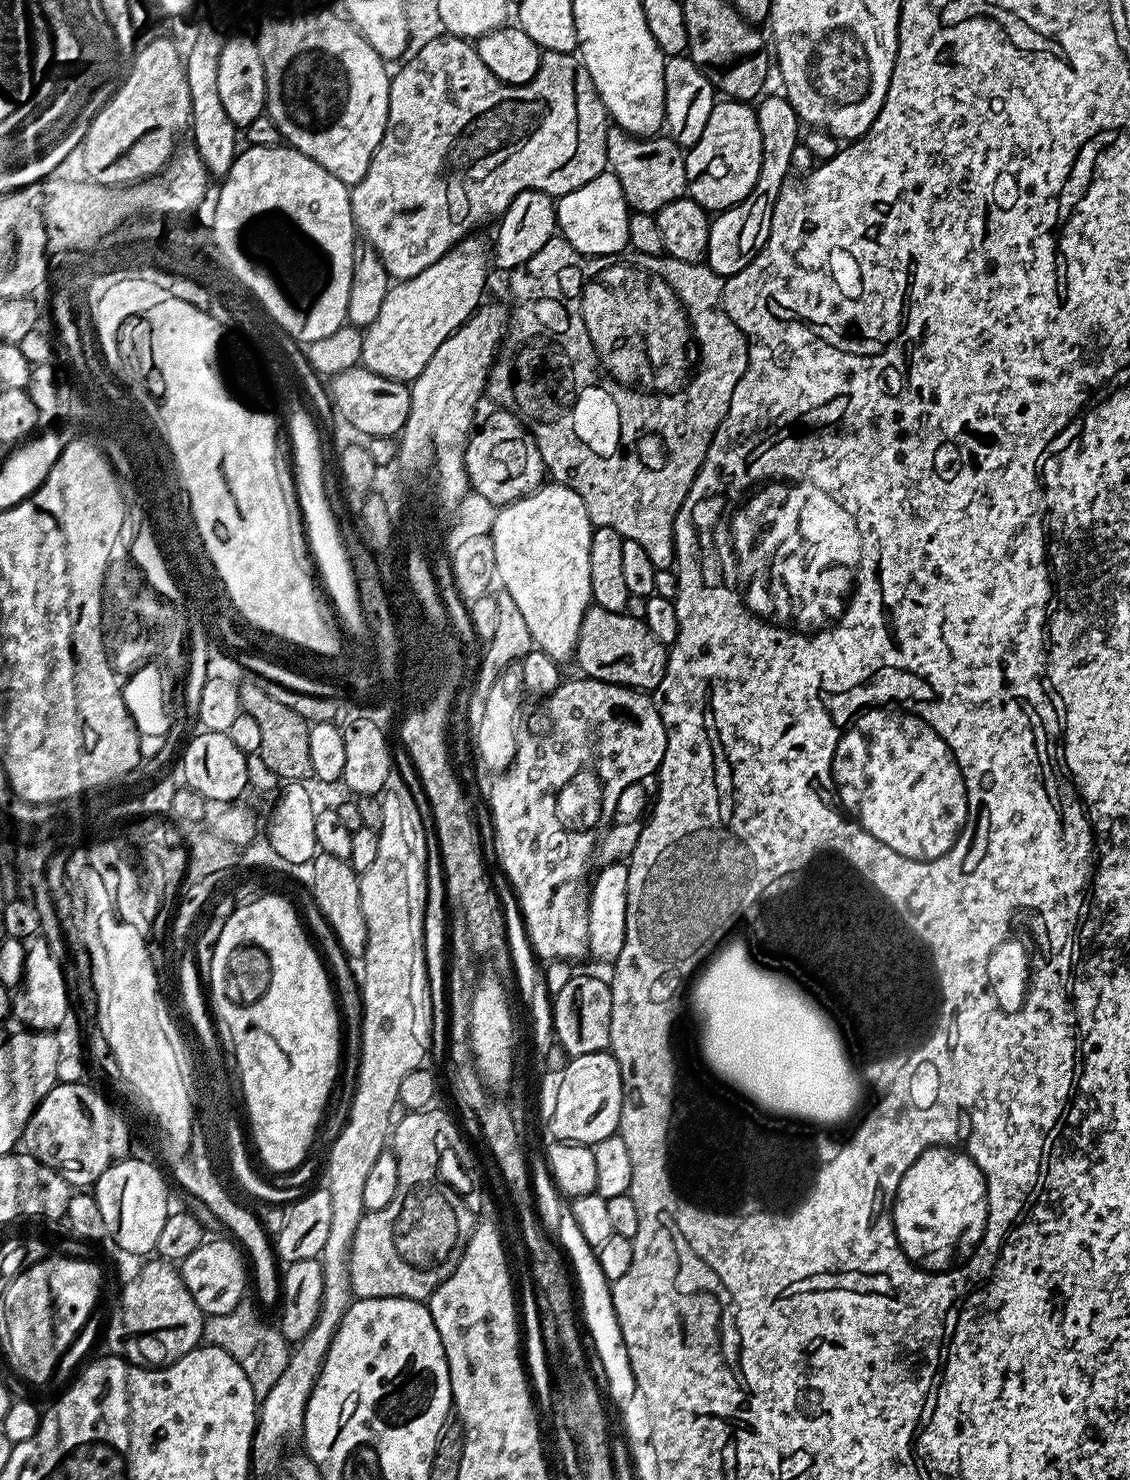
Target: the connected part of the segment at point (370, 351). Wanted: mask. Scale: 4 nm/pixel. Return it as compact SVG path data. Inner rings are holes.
M465 238L459 244L455 244L448 253L434 266L426 266L422 274L418 274L409 280L401 280L389 287L385 300L382 302L382 310L374 322L370 322L368 328L363 329L364 341L362 342L362 358L360 364L369 368L374 374L382 374L382 378L411 382L426 370L426 362L434 358L434 350L450 338L463 324L465 324L477 308L481 307L485 299L484 287L488 284L488 270L490 271L490 252L484 249L484 244L476 238Z

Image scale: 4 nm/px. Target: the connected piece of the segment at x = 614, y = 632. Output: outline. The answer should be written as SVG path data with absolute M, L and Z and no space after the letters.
M590 606L578 630L574 664L590 680L611 684L625 684L628 688L654 690L662 682L668 669L668 648L644 624L643 620L630 618L627 612L602 610Z

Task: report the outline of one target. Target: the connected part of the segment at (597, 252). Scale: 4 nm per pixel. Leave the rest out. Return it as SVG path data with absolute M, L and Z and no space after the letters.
M611 170L590 178L586 186L570 190L570 194L559 197L556 203L556 227L559 235L574 250L591 258L621 255L628 248L628 218L630 209L622 194L622 186Z

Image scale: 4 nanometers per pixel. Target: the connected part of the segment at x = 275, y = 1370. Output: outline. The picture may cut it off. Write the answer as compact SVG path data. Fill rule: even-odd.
M245 1302L230 1310L230 1314L218 1314L209 1316L204 1321L204 1344L218 1346L218 1350L226 1350L238 1366L242 1366L246 1378L250 1378L250 1386L254 1386L254 1394L257 1398L263 1398L270 1394L274 1382L282 1378L282 1370L288 1365L290 1351L289 1341L284 1339L279 1327L267 1324L258 1313Z

